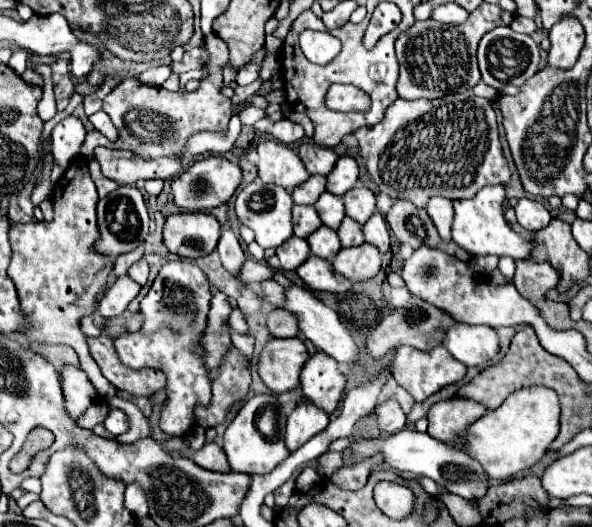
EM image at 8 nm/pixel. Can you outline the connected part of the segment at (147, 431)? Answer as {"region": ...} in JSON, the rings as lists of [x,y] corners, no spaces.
{"region":[[[115,395],[109,400],[109,408],[121,408],[131,420],[129,432],[121,434],[119,442],[137,442],[141,438],[149,438],[151,436],[151,428],[149,428],[147,418],[132,402]]]}

